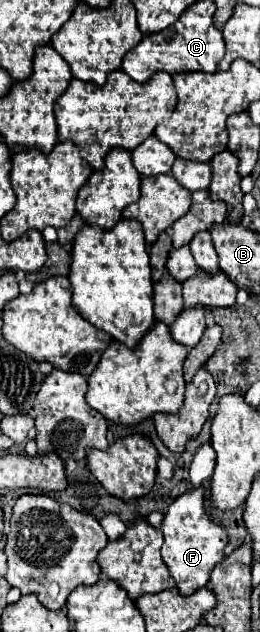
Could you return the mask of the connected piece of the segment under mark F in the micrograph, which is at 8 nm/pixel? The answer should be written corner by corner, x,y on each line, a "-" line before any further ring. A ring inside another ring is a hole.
187,490
179,498
175,498
171,502
171,506
167,508
161,530
165,536
165,542
161,548
163,562
167,564
169,574
175,578
179,592
183,596
189,596
209,582
209,572
213,570
213,566
217,562
221,562
225,558
223,550
229,542
227,528
225,528
225,524
207,516
205,504
201,504
199,490

